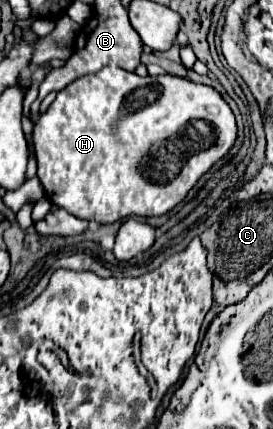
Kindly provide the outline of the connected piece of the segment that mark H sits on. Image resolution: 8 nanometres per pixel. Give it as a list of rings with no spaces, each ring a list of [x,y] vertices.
[[[111,65],[87,73],[61,89],[33,127],[37,175],[43,181],[47,199],[79,219],[103,225],[125,217],[169,213],[187,197],[197,181],[231,151],[235,141],[235,115],[213,87],[169,73],[139,77],[133,71],[123,71]]]

